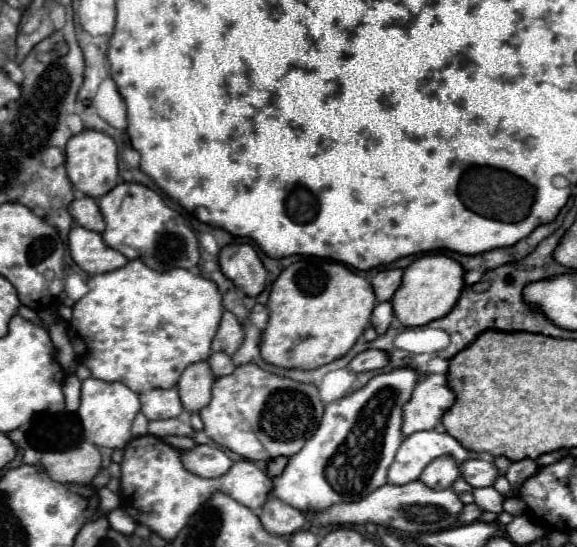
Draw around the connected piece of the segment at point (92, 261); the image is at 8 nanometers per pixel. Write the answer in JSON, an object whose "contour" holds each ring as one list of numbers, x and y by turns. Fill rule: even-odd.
{"contour":[[74,226,70,230,68,250,72,260,90,276,118,270,128,262,120,252,108,248,98,232,90,232,82,226]]}

